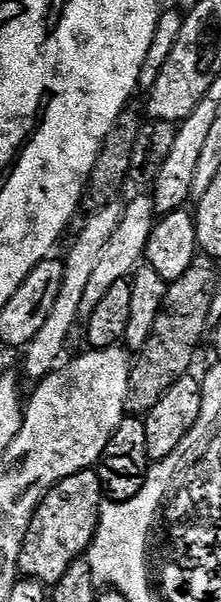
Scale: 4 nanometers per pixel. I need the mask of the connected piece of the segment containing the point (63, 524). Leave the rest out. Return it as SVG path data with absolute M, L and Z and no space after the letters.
M91 468L81 470L56 484L44 496L44 500L38 506L38 511L34 513L32 524L28 528L28 536L24 536L22 541L22 551L18 561L18 569L27 578L34 578L37 582L43 584L56 584L64 572L68 572L71 564L79 561L87 553L90 543L97 532L98 520L101 516L101 510L104 503L104 493L102 481L99 478L99 471Z

